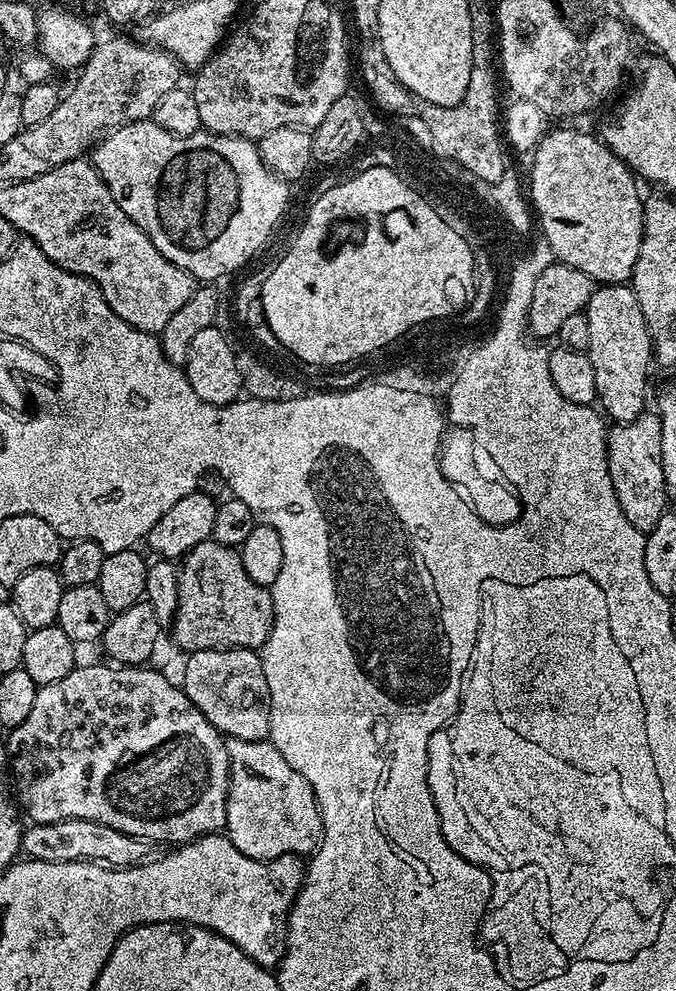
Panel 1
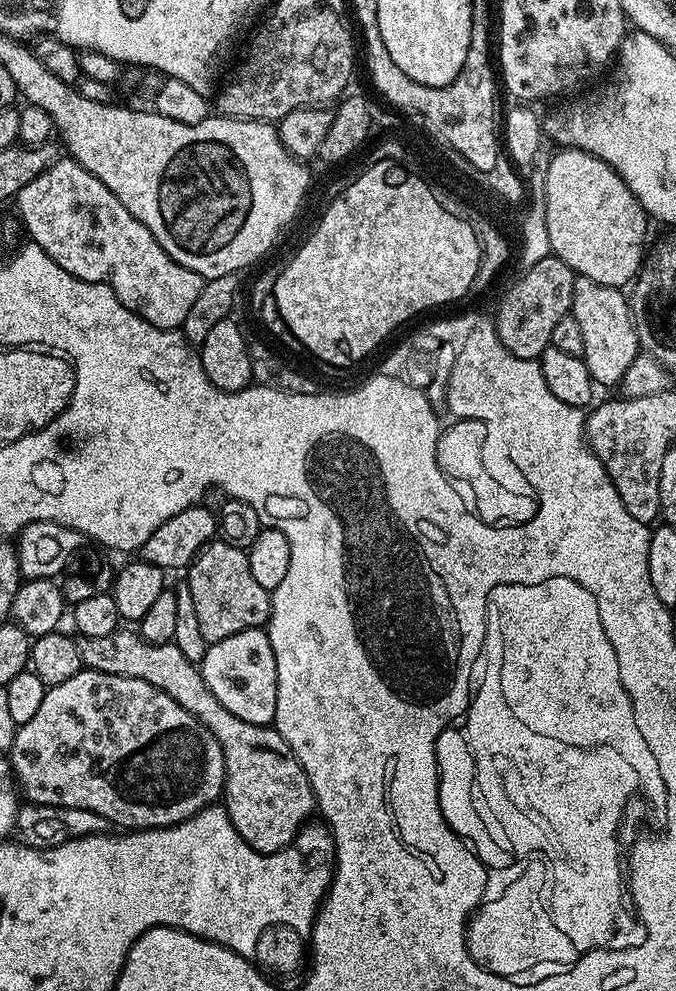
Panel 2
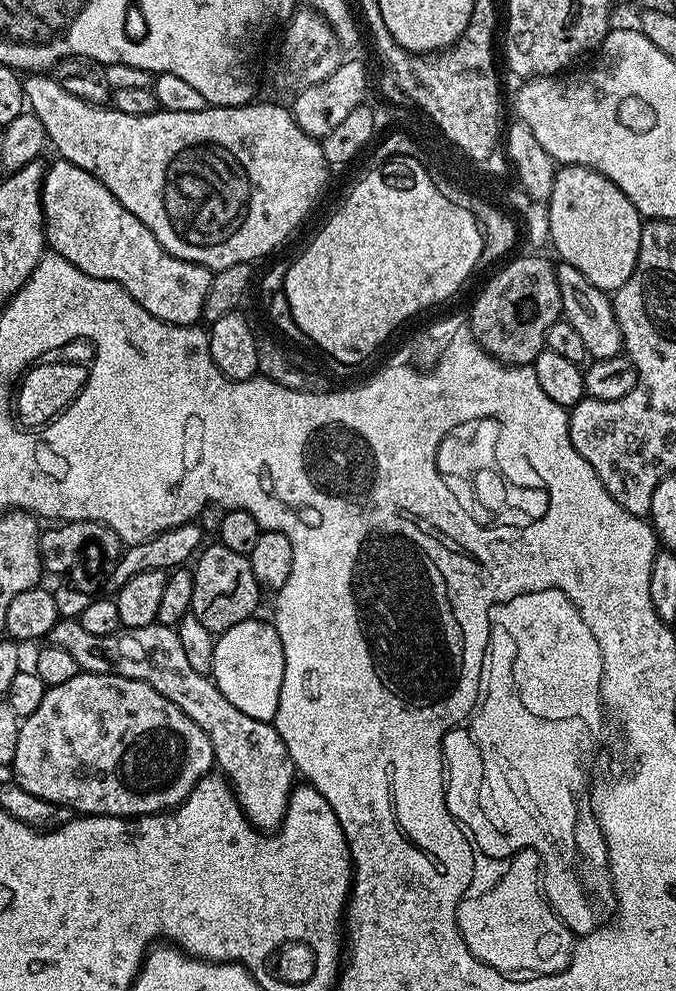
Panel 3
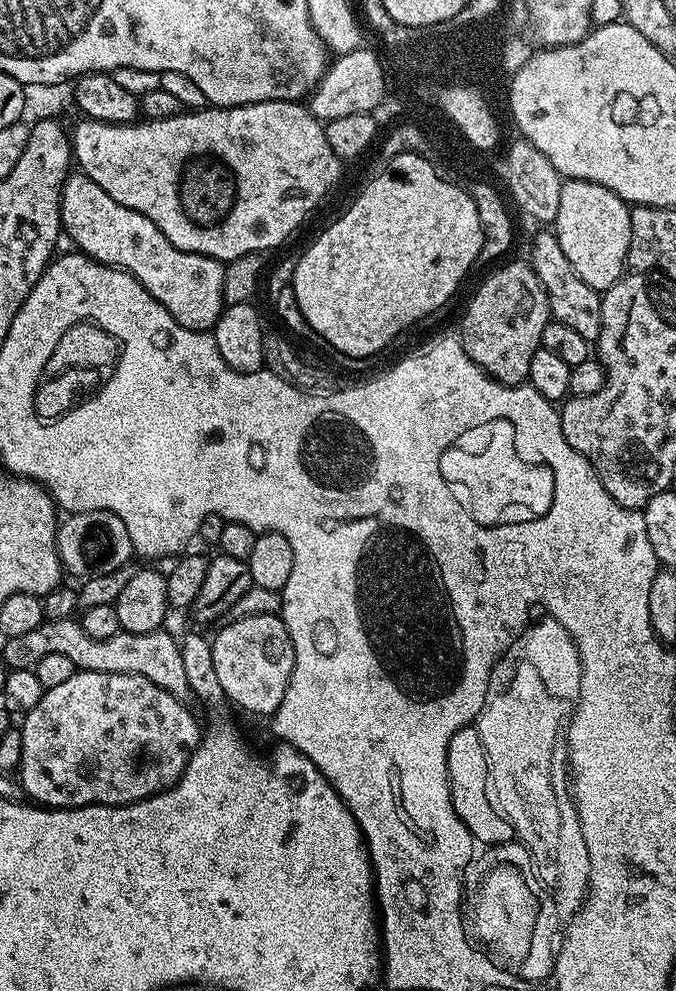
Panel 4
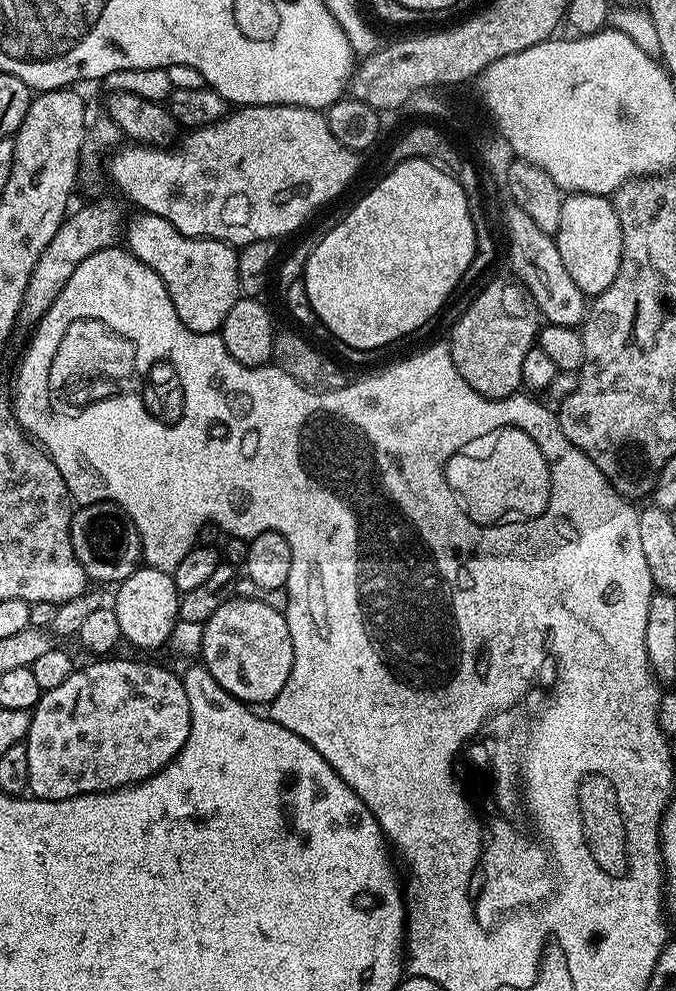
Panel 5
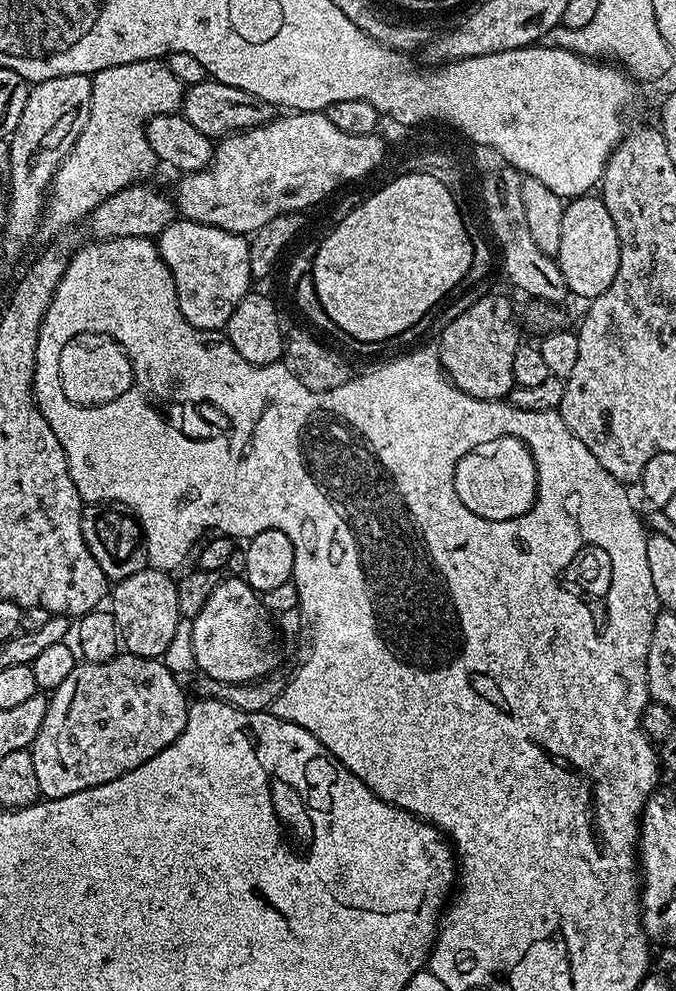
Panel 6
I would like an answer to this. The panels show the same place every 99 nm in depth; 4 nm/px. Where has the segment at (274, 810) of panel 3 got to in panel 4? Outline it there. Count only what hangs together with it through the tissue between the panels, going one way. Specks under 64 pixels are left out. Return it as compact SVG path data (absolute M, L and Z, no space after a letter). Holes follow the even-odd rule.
M79 619L49 620L39 624L34 630L26 634L9 636L3 641L3 663L9 669L35 669L42 658L49 654L66 654L70 662L74 662L77 670L82 672L101 672L102 674L138 674L142 678L150 678L154 686L162 686L178 699L187 701L193 695L190 682L186 682L186 669L182 663L182 644L179 639L168 633L168 630L134 634L121 630L114 634L114 638L90 638L86 630L82 630Z

